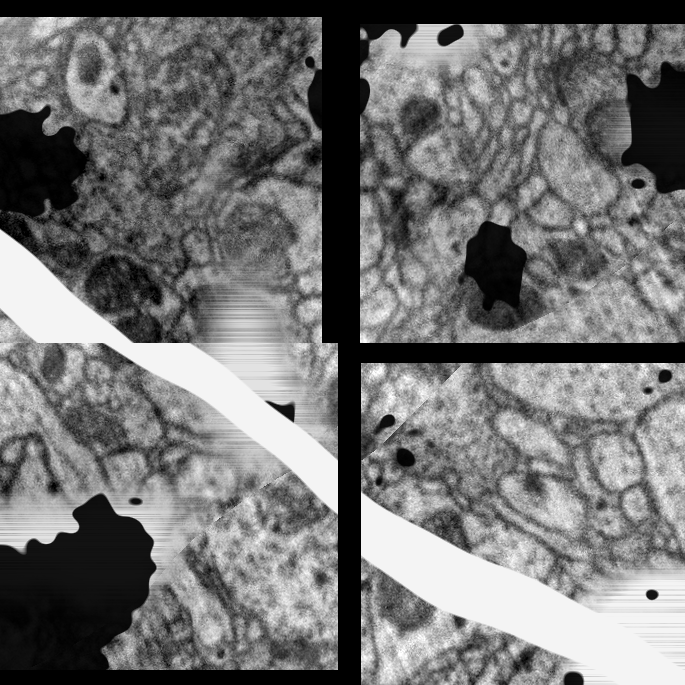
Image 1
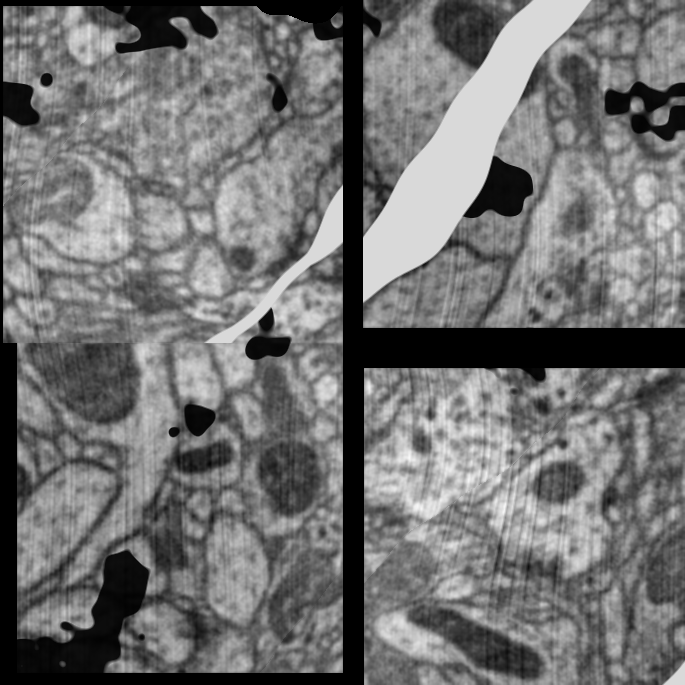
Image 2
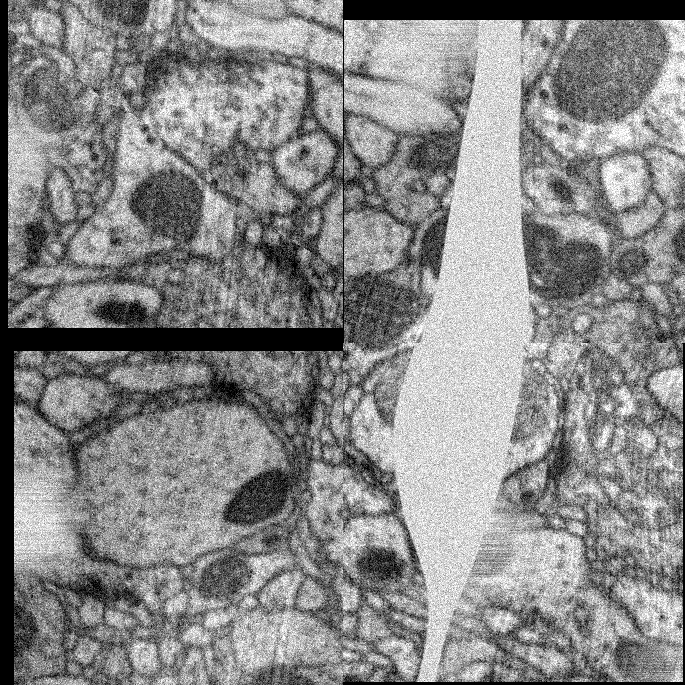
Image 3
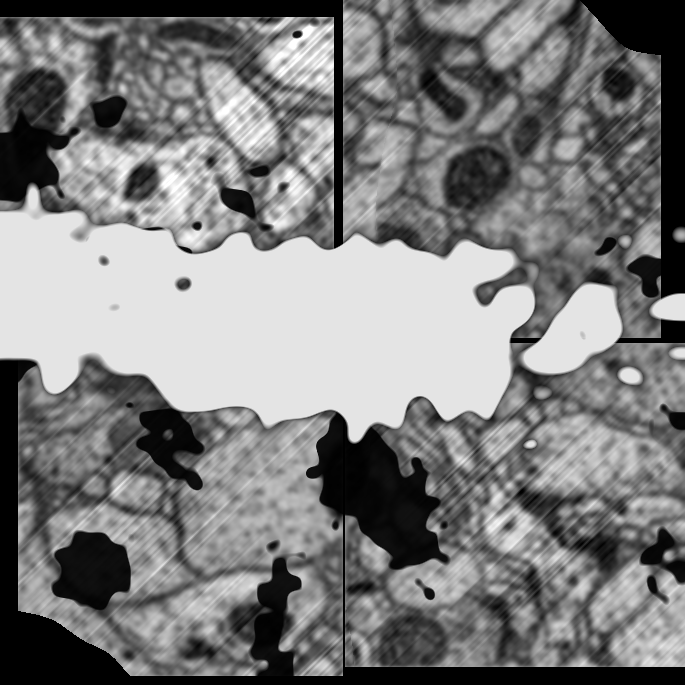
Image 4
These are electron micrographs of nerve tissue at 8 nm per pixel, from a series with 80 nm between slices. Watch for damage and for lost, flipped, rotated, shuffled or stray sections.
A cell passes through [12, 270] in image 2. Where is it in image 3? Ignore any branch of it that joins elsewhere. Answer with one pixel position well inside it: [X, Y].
[341, 412]

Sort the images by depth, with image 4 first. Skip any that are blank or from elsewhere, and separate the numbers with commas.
4, 2, 1, 3

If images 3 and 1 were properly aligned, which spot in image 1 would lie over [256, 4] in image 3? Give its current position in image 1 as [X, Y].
[177, 611]

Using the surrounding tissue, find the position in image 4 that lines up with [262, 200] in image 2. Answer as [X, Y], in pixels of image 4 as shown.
[584, 450]

